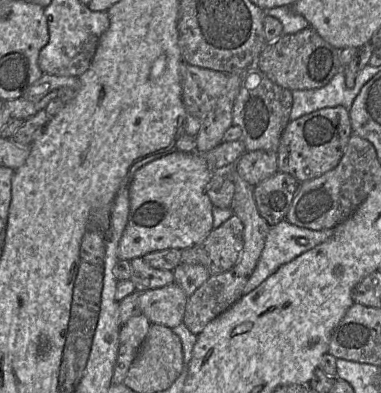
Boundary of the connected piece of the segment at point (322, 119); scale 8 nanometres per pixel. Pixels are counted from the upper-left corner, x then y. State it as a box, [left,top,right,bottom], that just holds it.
[277,106,351,183]

